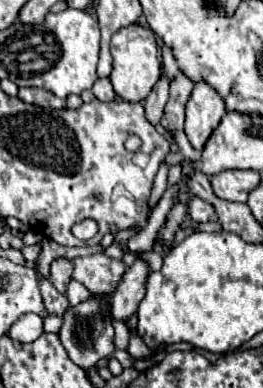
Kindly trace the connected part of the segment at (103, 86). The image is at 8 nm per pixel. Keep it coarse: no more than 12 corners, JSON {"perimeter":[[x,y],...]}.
{"perimeter":[[110,78],[96,80],[92,92],[98,100],[114,100]]}

